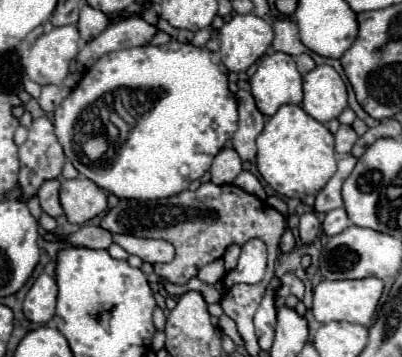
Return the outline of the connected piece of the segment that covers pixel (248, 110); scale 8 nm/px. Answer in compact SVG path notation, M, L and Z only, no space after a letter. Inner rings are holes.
M239 90L237 92L239 104L239 128L231 138L231 146L237 150L241 160L255 162L255 140L265 126L265 116L257 110L251 92Z

